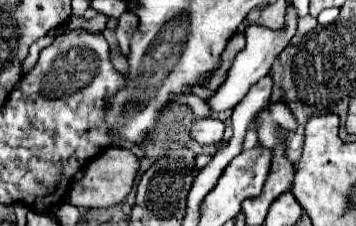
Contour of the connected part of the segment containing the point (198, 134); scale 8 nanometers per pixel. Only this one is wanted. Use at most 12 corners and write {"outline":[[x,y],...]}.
{"outline":[[192,122],[190,136],[200,146],[220,142],[224,122]]}

